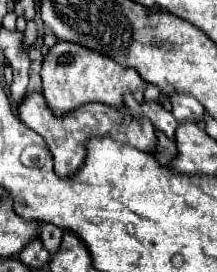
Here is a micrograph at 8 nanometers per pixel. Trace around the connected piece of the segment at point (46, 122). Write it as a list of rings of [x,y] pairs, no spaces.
[[[34,91],[34,93],[26,93],[22,97],[22,101],[18,101],[18,117],[38,135],[44,137],[48,149],[52,151],[54,157],[54,169],[58,177],[68,177],[72,175],[84,161],[86,157],[86,149],[84,149],[84,141],[90,139],[92,135],[110,135],[112,139],[120,141],[120,143],[128,143],[140,151],[154,151],[156,147],[156,135],[154,135],[154,127],[150,125],[150,121],[146,119],[146,115],[132,115],[126,107],[124,109],[114,109],[110,105],[102,105],[102,103],[90,103],[90,105],[80,105],[78,109],[56,117],[50,107],[46,105],[46,99],[42,97],[42,93]]]

